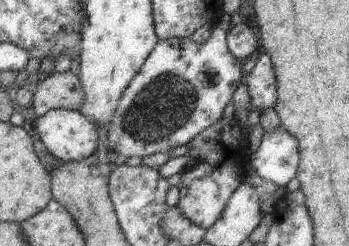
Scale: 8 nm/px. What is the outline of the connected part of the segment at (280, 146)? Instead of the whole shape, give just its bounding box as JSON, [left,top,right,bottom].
[248,124,297,188]

